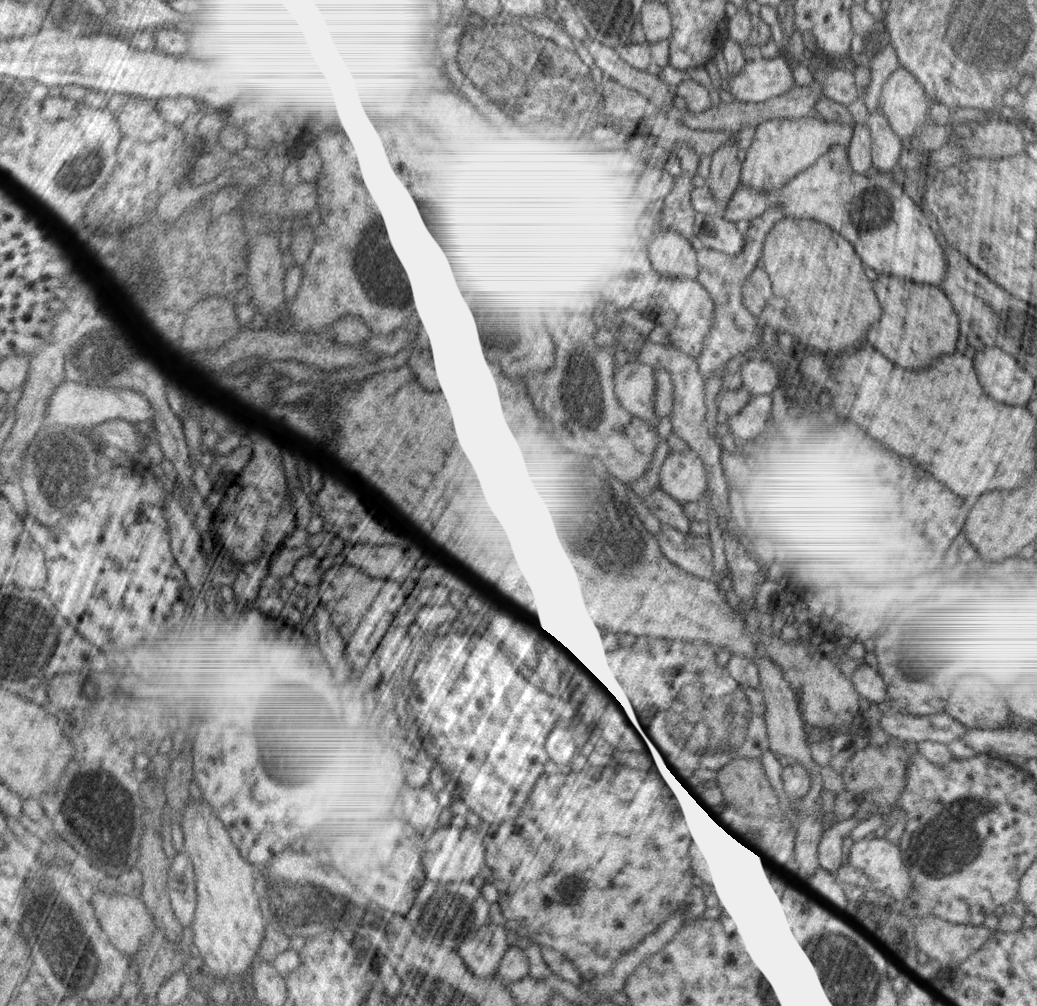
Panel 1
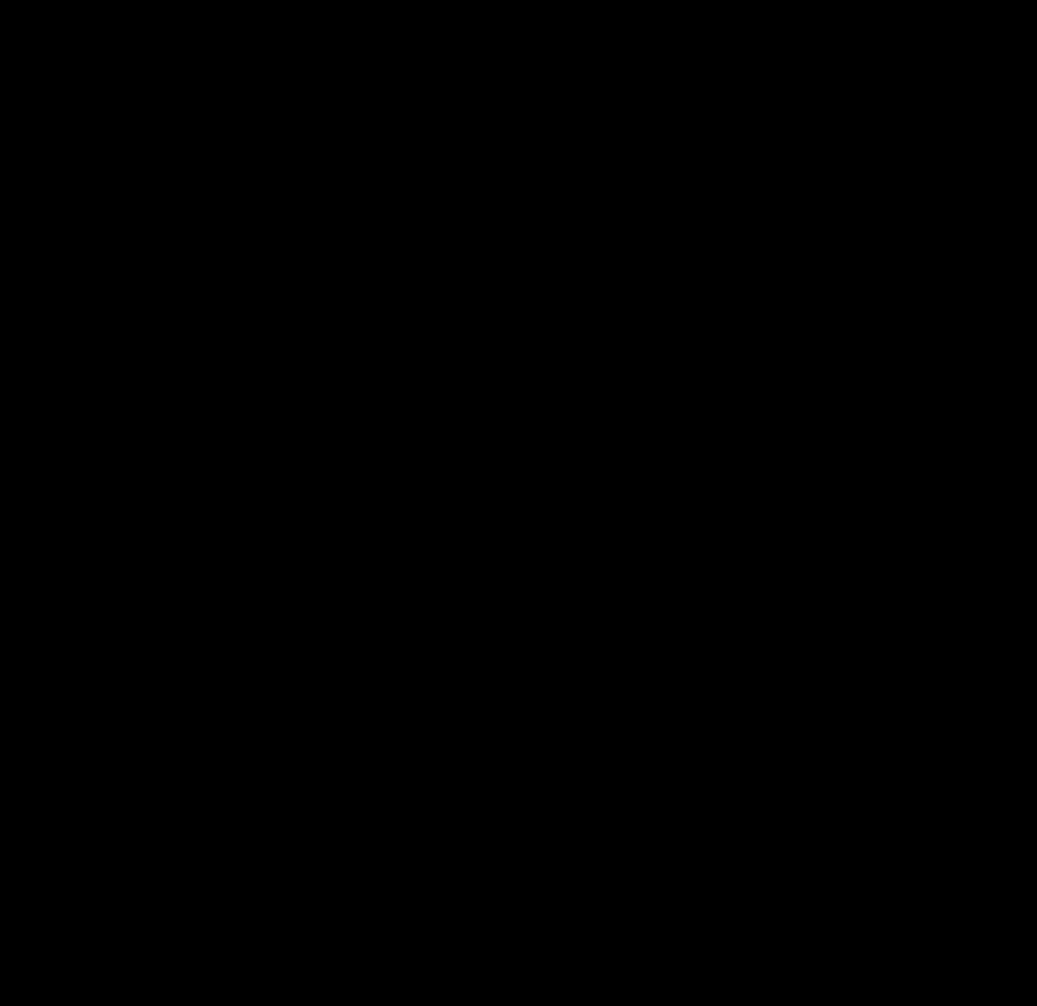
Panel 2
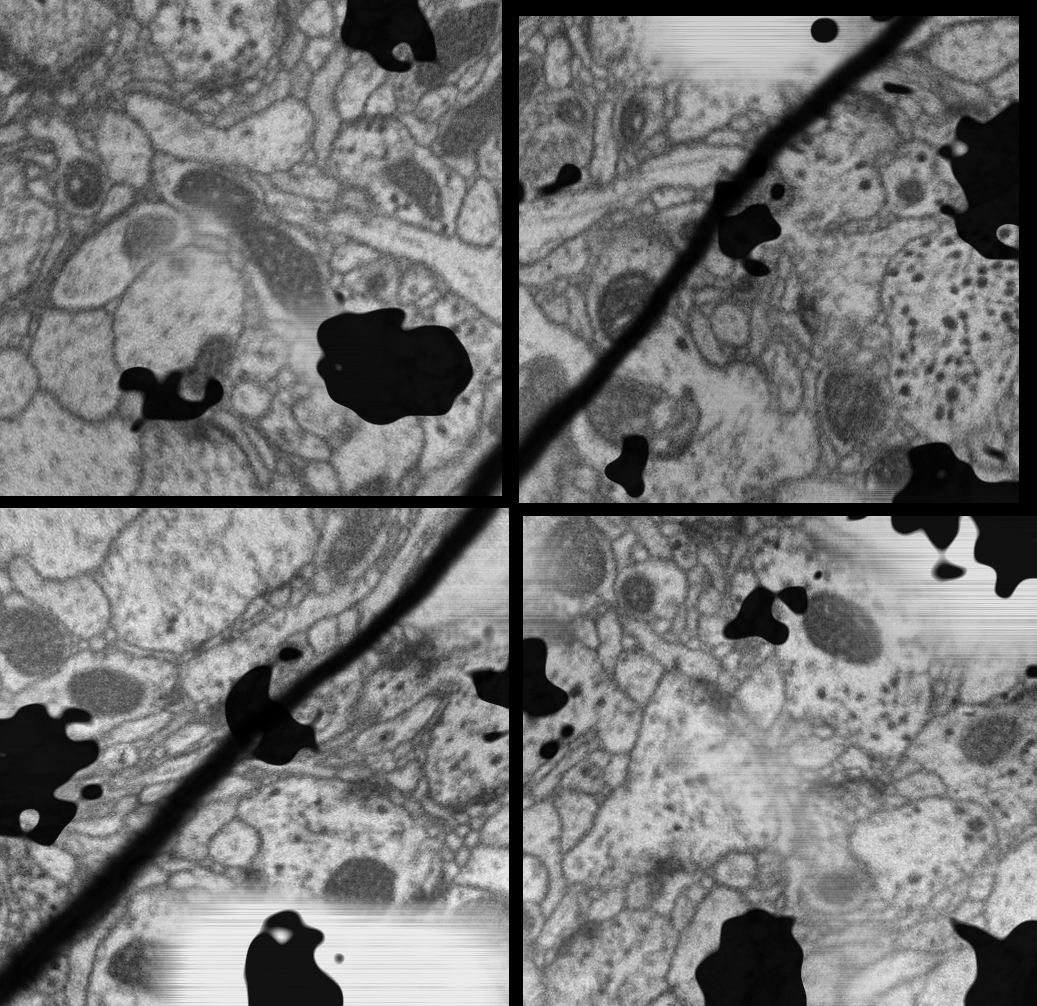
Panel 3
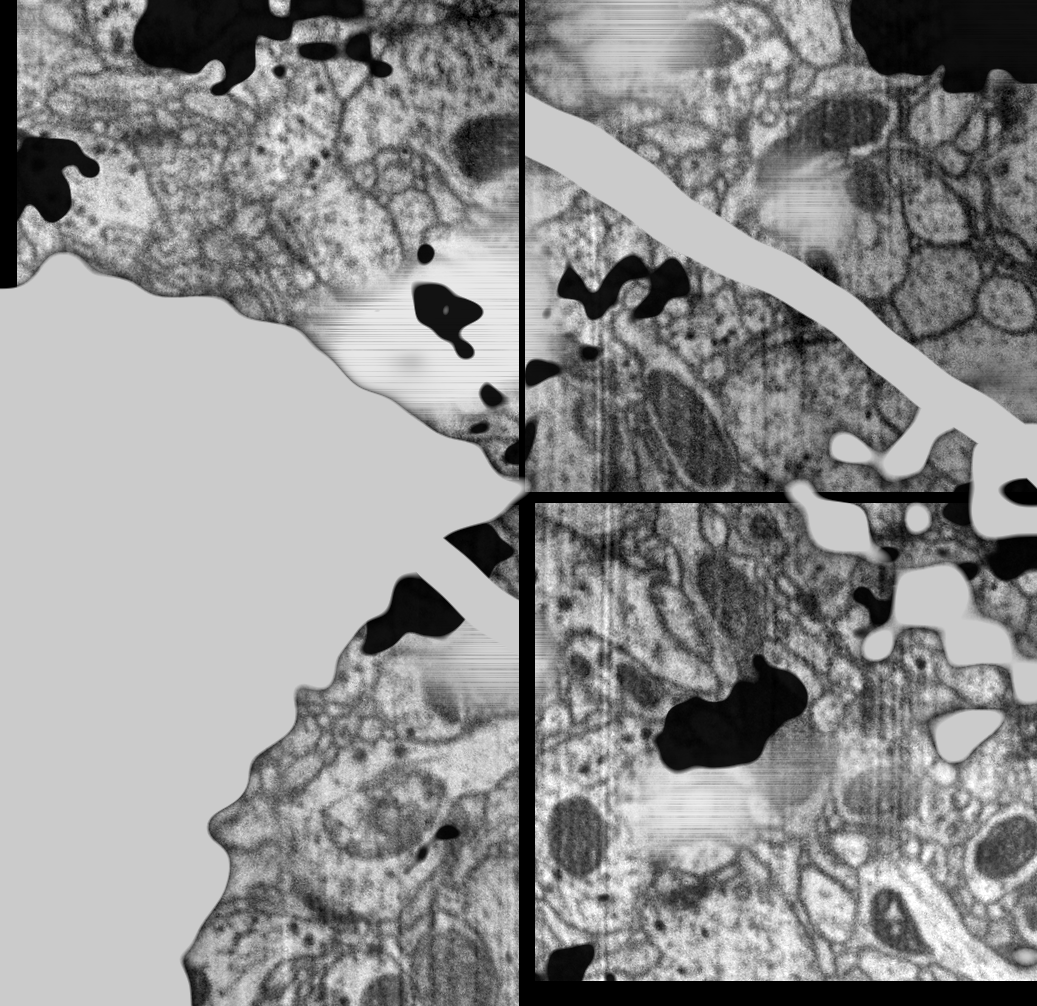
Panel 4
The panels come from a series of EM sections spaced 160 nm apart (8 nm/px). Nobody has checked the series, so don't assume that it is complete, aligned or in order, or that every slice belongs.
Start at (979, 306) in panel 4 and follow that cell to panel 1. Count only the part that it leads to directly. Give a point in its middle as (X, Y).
(1004, 381)

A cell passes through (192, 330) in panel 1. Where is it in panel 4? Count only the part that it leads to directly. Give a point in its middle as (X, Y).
(299, 739)

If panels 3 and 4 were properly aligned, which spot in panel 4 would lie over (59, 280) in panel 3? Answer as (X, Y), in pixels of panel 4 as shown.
(971, 217)

